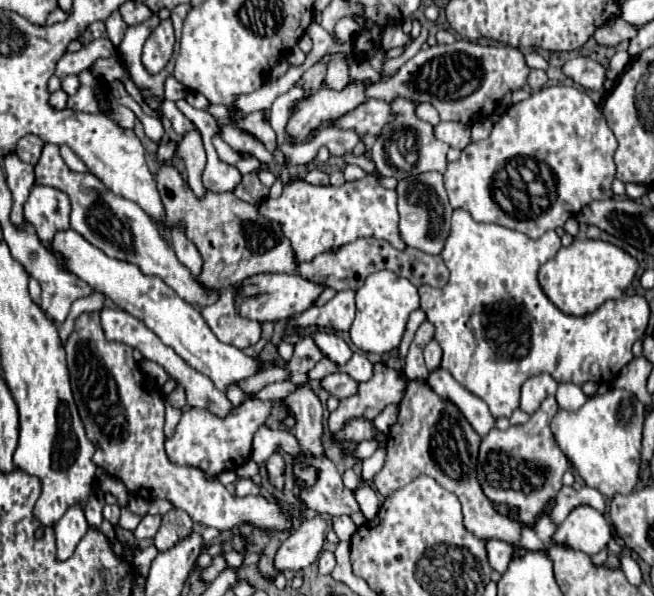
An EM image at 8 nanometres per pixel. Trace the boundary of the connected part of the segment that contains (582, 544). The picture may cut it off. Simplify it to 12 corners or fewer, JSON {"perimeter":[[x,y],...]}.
{"perimeter":[[577,506],[555,532],[557,544],[597,554],[611,526],[601,512]]}

